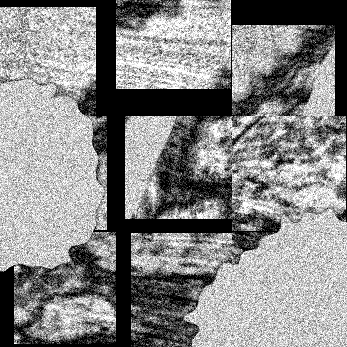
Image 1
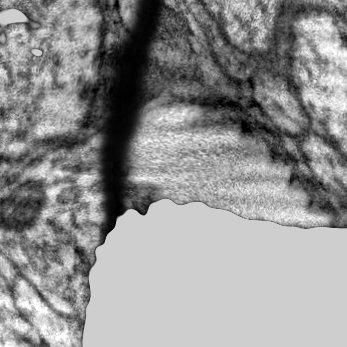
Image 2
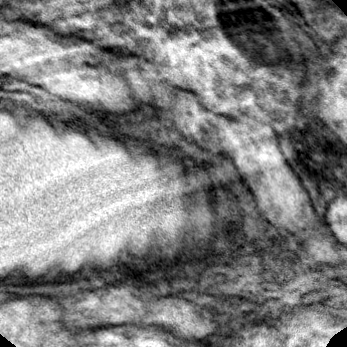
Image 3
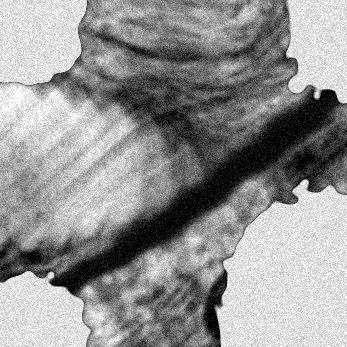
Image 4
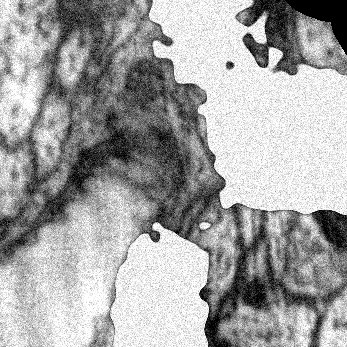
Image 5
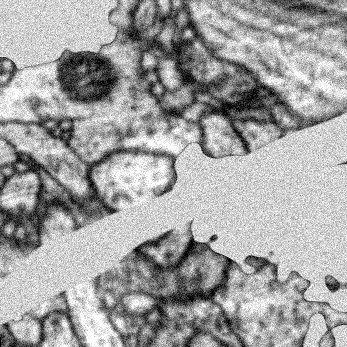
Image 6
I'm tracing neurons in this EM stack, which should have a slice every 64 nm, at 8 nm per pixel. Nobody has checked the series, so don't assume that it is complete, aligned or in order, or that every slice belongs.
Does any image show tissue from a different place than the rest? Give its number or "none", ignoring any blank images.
6

